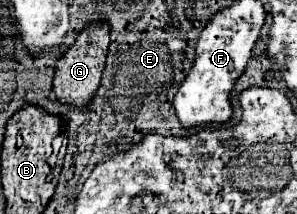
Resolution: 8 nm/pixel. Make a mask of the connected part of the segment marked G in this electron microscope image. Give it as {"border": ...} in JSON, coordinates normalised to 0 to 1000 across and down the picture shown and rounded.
{"border":[[[330,107],[330,117],[296,117],[263,173],[256,201],[222,238],[215,266],[195,276],[189,294],[189,350],[182,350],[182,444],[202,481],[222,481],[236,500],[290,509],[316,453],[316,435],[337,407],[343,332],[357,304],[357,248],[364,248],[364,182],[370,126],[364,107]]]}

